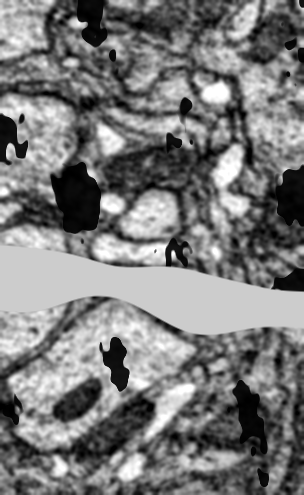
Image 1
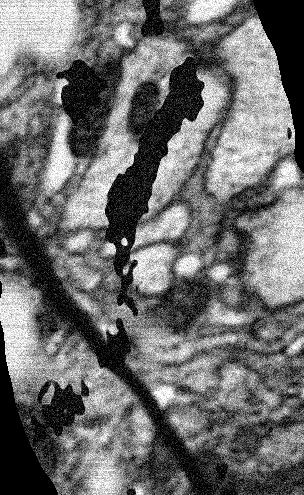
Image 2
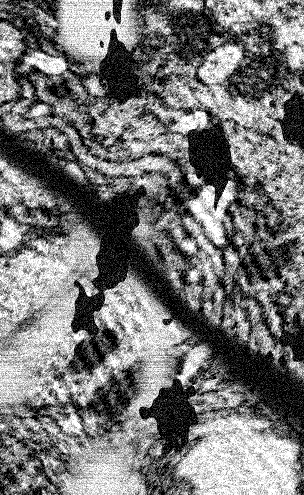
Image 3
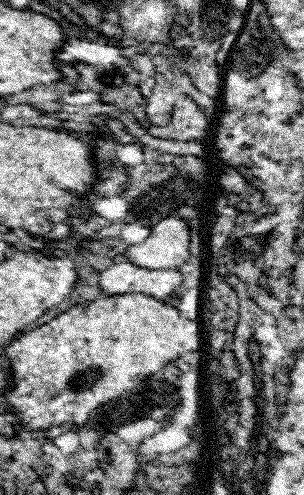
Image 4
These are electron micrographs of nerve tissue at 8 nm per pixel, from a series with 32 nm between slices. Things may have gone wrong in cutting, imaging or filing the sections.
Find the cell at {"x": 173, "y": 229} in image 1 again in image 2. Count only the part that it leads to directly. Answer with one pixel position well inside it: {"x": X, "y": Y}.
{"x": 145, "y": 268}

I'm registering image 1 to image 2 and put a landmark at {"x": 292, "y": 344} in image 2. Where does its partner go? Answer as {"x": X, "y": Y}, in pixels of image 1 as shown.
{"x": 69, "y": 66}

